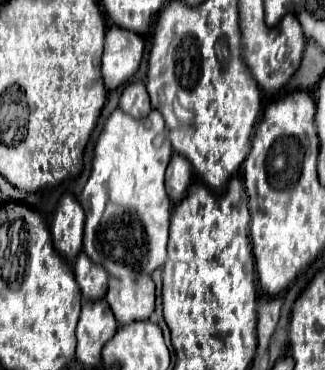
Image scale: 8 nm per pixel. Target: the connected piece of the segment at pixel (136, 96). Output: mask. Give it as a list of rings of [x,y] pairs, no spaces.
[[[138,81],[138,83],[130,83],[124,87],[122,97],[120,97],[120,109],[124,113],[132,115],[134,119],[140,119],[140,117],[148,115],[148,111],[152,111],[144,83]]]

